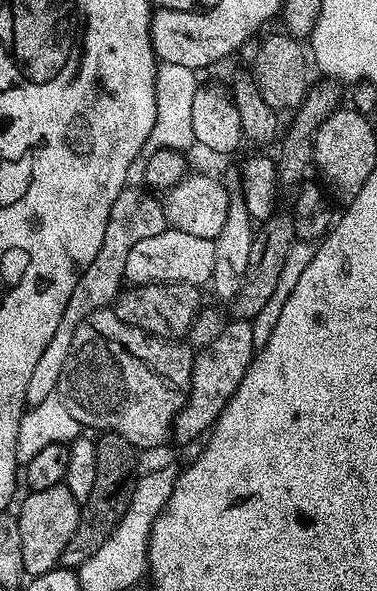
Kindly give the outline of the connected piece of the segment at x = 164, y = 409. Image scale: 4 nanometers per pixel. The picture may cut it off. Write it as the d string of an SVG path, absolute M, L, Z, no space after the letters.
M110 308L93 310L78 325L72 336L70 354L66 357L64 397L68 412L76 416L79 427L91 426L97 432L119 434L128 440L128 444L142 452L164 445L166 438L168 442L172 428L166 422L173 426L175 416L182 410L178 402L185 406L186 398L190 395L190 383L186 380L186 374L192 376L196 350L190 346L182 346L179 350L174 348L170 352L172 360L168 365L162 366L157 361L158 348L154 342L155 339L148 336L146 331L132 324L124 324L124 320L116 317Z

